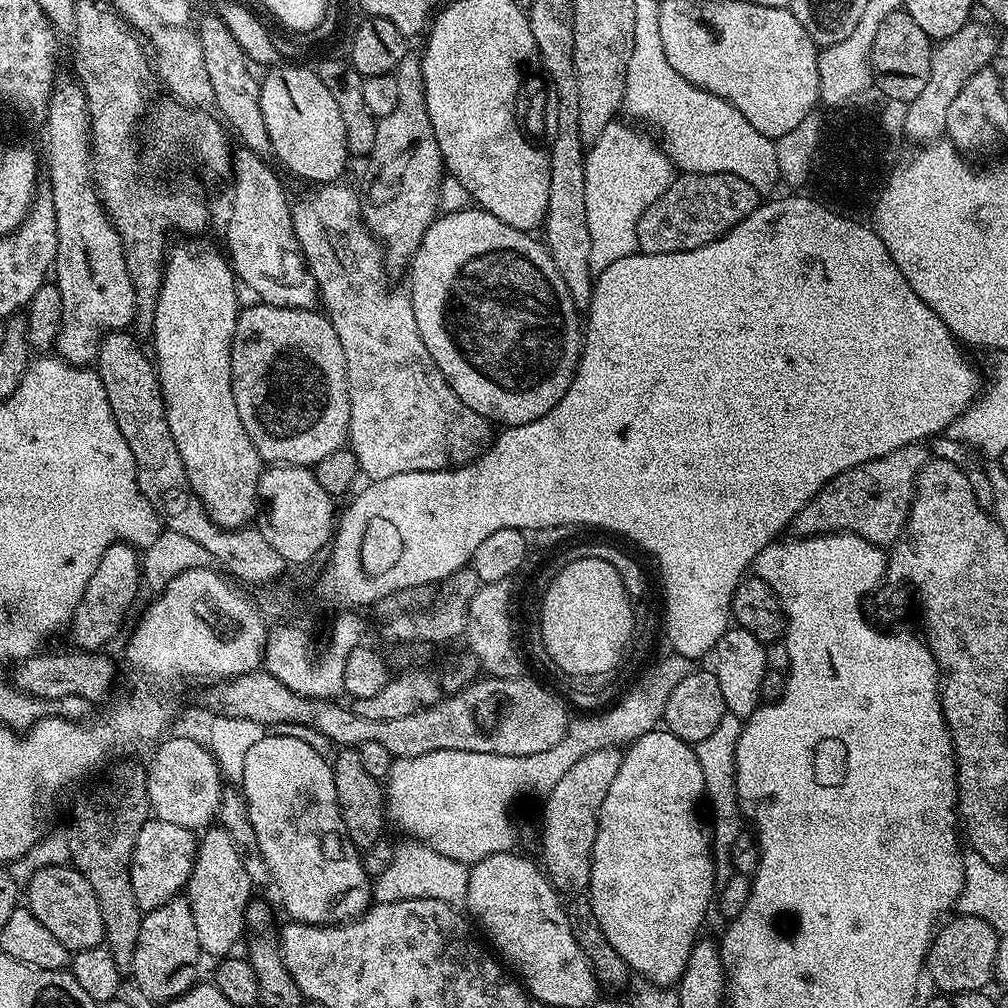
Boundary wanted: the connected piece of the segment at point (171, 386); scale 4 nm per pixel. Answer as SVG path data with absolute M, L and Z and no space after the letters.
M184 238L181 239L181 244L173 243L171 245L170 251L167 253L166 259L164 261L164 281L160 283L160 293L156 299L156 310L152 314L152 319L150 321L150 327L152 327L152 344L156 347L156 352L154 351L154 363L156 365L156 375L160 378L160 389L164 395L164 405L166 406L166 422L170 422L170 434L174 434L174 443L178 446L178 454L182 454L182 466L186 466L186 478L190 482L190 486L194 490L194 494L198 494L198 498L204 503L205 510L208 511L208 517L213 520L218 527L222 529L230 528L242 528L249 523L248 520L253 519L254 513L258 508L258 501L256 498L256 491L258 490L258 482L260 481L260 474L262 471L262 461L258 450L254 450L254 442L250 442L250 434L246 434L246 426L242 426L242 418L238 418L238 406L234 406L234 390L232 389L232 339L234 338L234 330L236 329L236 318L242 307L242 301L240 301L240 296L236 293L236 288L238 289L238 281L235 272L232 271L231 263L223 251L220 252L212 244L207 244L204 238Z

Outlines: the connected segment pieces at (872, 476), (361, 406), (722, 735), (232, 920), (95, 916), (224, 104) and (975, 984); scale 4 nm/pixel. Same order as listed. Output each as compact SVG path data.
M923 443L907 444L880 460L862 462L838 474L792 519L795 535L822 536L829 532L853 532L866 542L887 549L900 539L908 512L912 508L912 495L916 493L916 475L928 463L930 452Z
M333 182L323 186L316 186L311 189L300 201L292 204L292 225L294 234L302 246L302 254L308 263L310 274L314 274L314 282L318 293L319 303L322 311L328 317L329 322L334 326L338 334L338 342L342 342L342 354L346 354L346 378L348 379L348 397L350 398L350 426L348 427L348 444L363 475L368 475L369 481L381 480L382 478L394 478L394 474L410 474L411 472L441 472L447 468L460 468L464 464L471 464L477 460L484 449L488 447L493 439L494 432L489 421L484 419L482 414L474 414L458 394L446 382L442 370L430 358L430 350L426 350L426 342L422 342L422 334L418 334L418 322L414 319L414 306L412 297L407 291L395 292L392 288L384 288L386 273L384 271L384 249L379 240L373 236L366 226L364 215L360 209L360 198L357 189L347 188L344 182Z
M725 714L722 722L718 722L714 734L709 734L707 738L702 738L702 742L694 745L698 766L702 766L706 804L707 807L708 804L712 807L710 843L717 885L725 884L734 874L732 862L729 858L730 846L734 846L734 838L738 838L738 834L742 831L740 803L736 793L736 747L743 729L741 717Z
M209 826L203 829L196 845L196 857L188 879L186 895L194 914L194 926L198 930L200 951L205 957L223 958L246 932L244 915L254 899L254 885L250 874L242 867L238 849L224 828Z
M51 864L37 868L26 882L26 888L26 907L38 918L38 922L42 922L42 926L46 926L46 930L50 930L50 934L54 934L54 938L58 938L58 942L62 942L62 946L68 948L69 953L99 948L104 944L102 906L98 906L94 886L86 882L75 866Z
M209 14L198 27L198 35L202 42L202 55L206 58L206 75L210 78L210 86L214 86L215 111L219 119L240 138L239 143L245 148L254 150L259 156L267 157L272 150L270 134L266 134L266 122L262 119L260 105L261 81L256 80L253 65L238 46L238 41L222 20L215 14Z
M956 914L952 921L941 927L932 937L928 946L926 961L926 976L937 984L944 994L958 992L979 992L987 989L988 983L993 983L996 971L996 955L1000 945L1000 936L990 921L982 918Z

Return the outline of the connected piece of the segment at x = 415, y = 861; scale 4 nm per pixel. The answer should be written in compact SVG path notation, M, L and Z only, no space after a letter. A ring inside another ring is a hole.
M404 840L396 848L391 849L388 865L380 876L375 877L372 885L373 901L378 904L389 904L414 898L434 898L438 902L446 902L454 909L463 909L467 902L469 865L438 854L438 850L419 840Z

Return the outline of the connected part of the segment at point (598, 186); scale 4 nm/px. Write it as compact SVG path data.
M613 122L606 126L584 158L586 226L590 226L590 270L594 274L637 251L638 218L642 218L646 206L661 196L674 179L674 165L663 147L628 124Z

